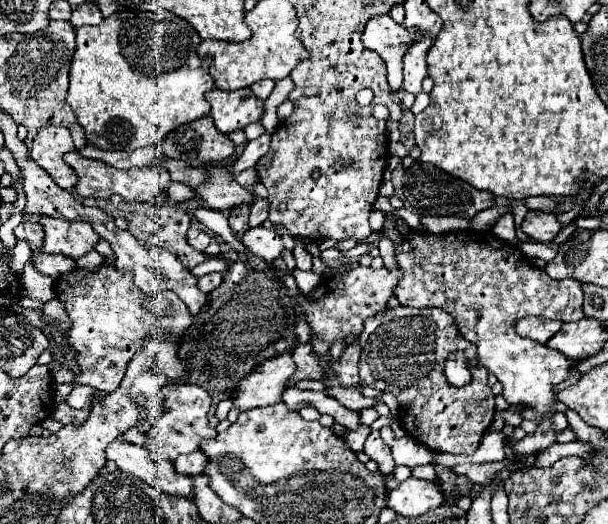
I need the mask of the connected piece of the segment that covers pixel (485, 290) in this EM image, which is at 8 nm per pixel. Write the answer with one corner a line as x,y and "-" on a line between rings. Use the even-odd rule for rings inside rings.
385,215
385,223
381,229
383,235
387,235
395,243
395,259
399,269
403,271
403,277
399,279
399,285
395,287
395,297
401,305
407,307
439,307
453,315
455,325
459,327
459,333
477,345
477,359
479,367
495,373
499,383
503,385
503,397
511,405
527,405
529,409
547,413
555,405
553,385
565,381
569,377
571,361
563,357
563,353
555,353
553,349
547,349
543,343
527,341
515,333
515,323
529,317
539,315
547,319
559,319
563,323
567,321
579,321
585,317
581,303
583,303
583,291
581,283
573,279
555,281
547,277
547,273
539,267
531,267
533,261
521,253
519,247
505,243
503,239
495,237
491,231
457,231
457,233
441,233
433,235
427,231
409,231
399,233
395,219
391,215

